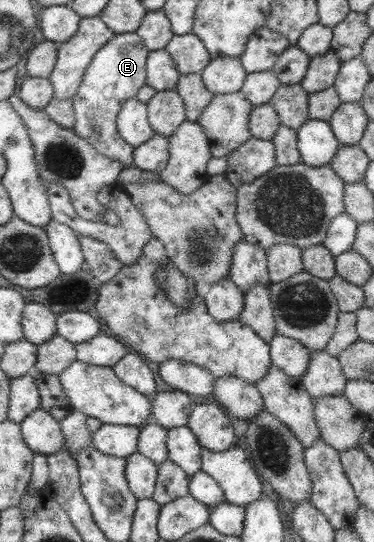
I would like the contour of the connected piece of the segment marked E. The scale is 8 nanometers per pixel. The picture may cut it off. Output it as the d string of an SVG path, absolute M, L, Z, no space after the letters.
M136 32L115 34L115 36L97 54L95 54L77 97L74 98L75 118L77 126L75 132L87 139L101 154L121 161L125 166L134 164L136 147L127 142L119 134L118 114L123 105L147 85L148 58L150 50L147 48L142 35Z

